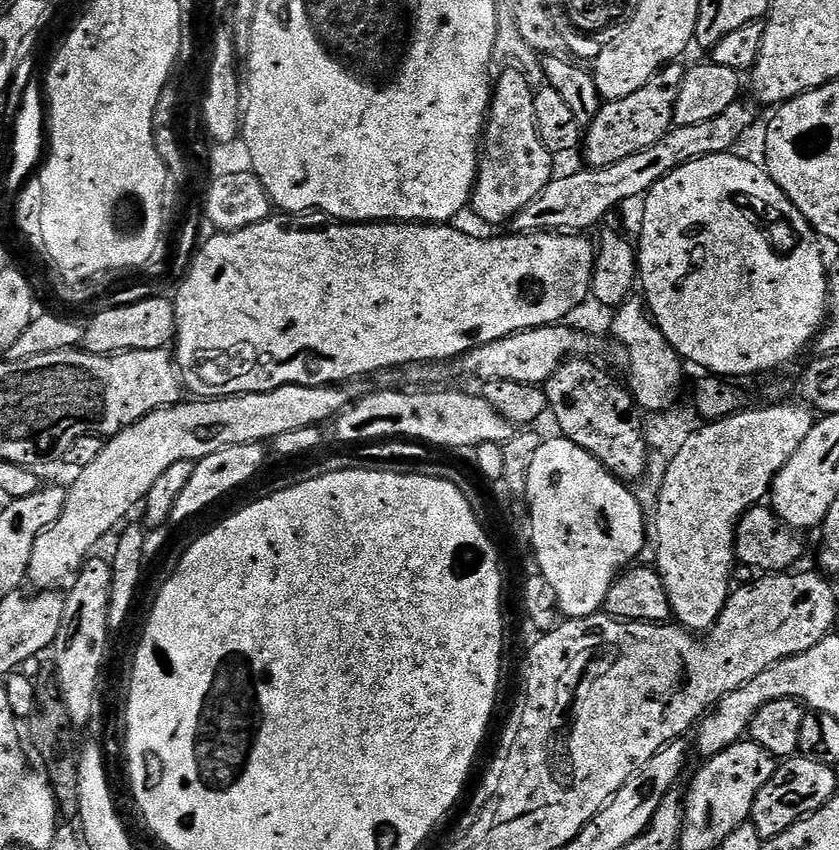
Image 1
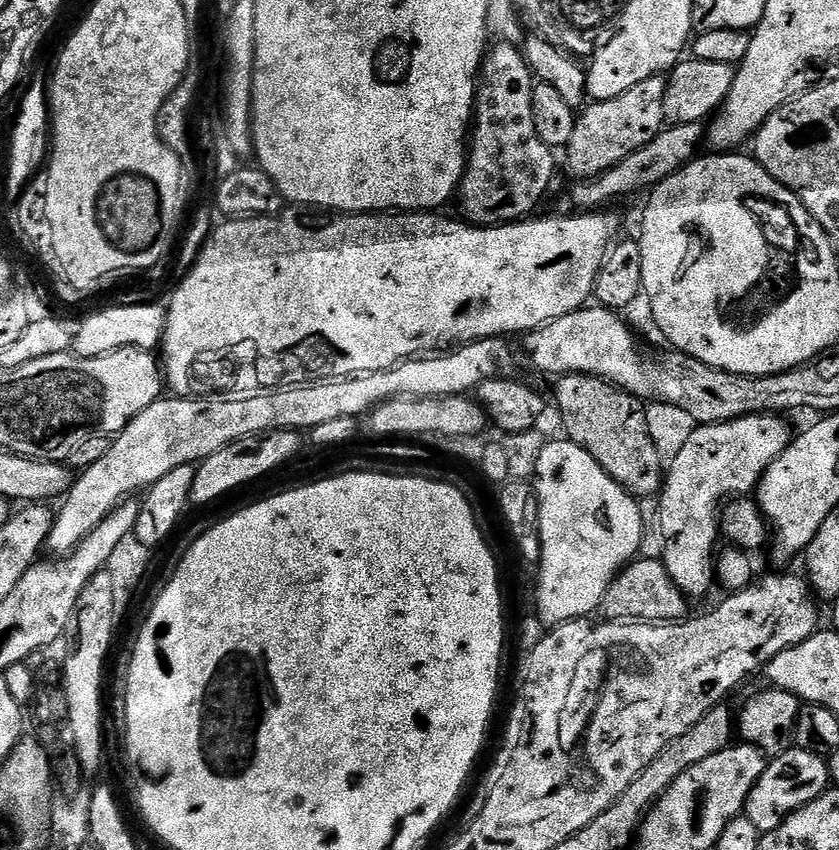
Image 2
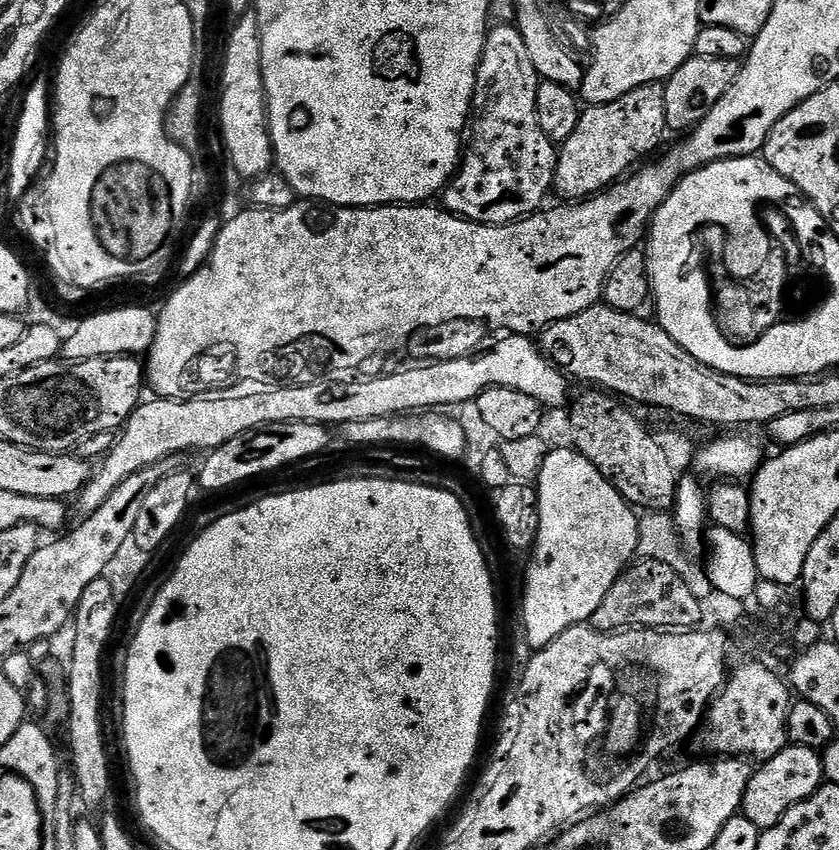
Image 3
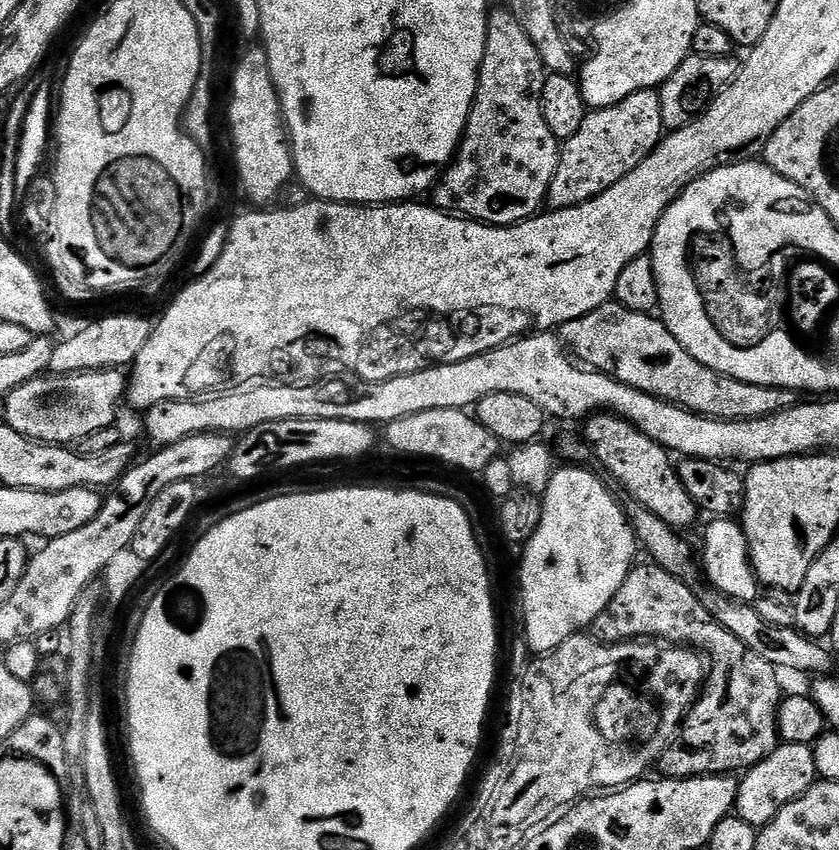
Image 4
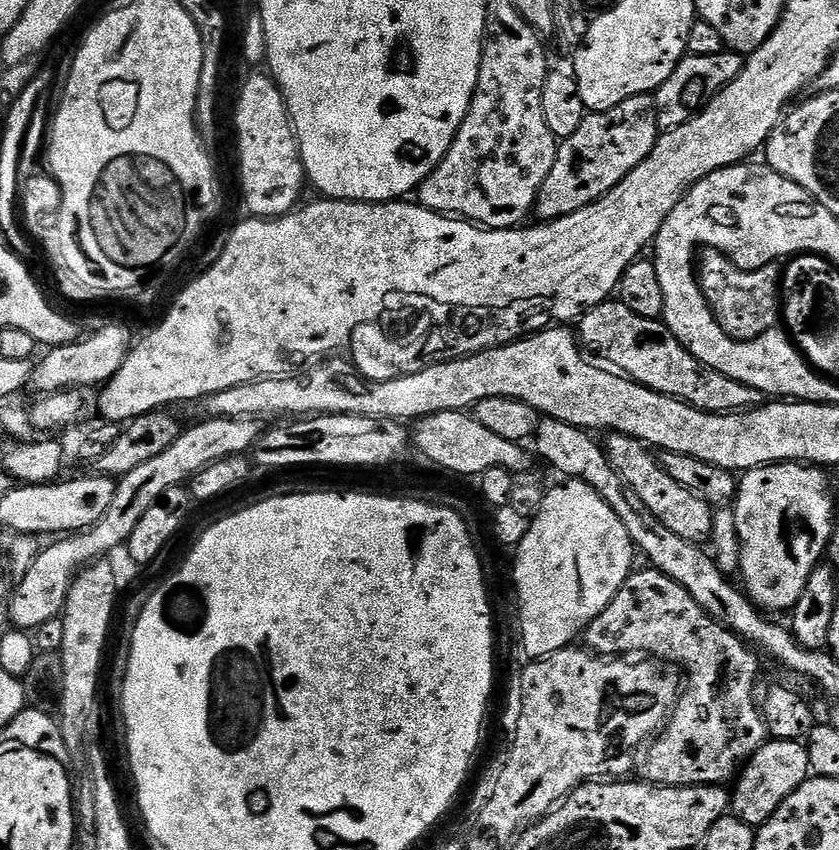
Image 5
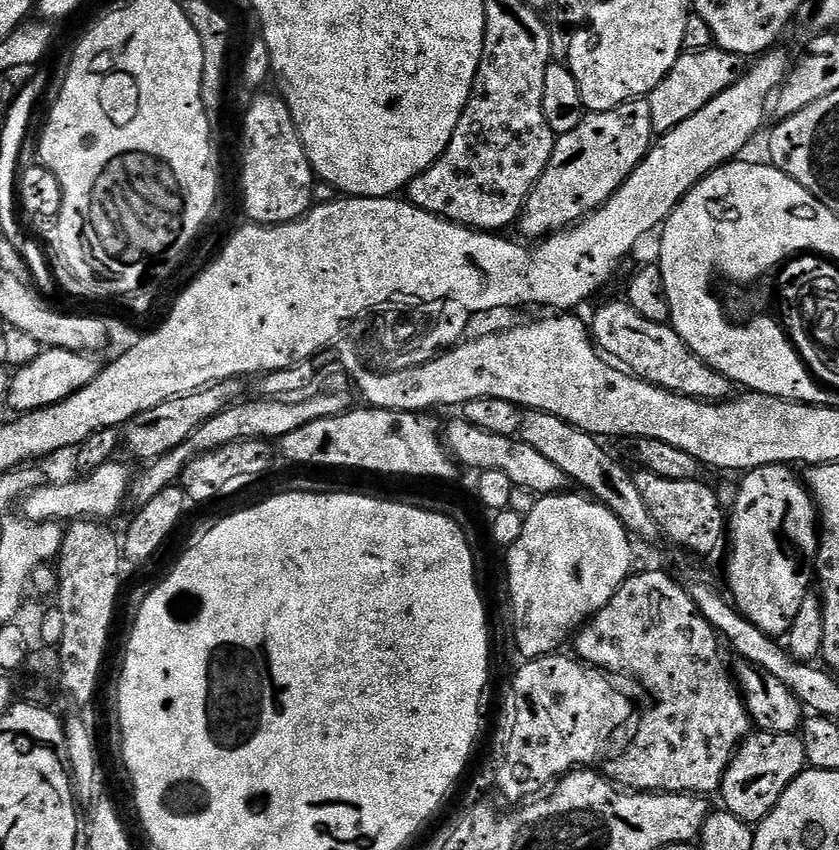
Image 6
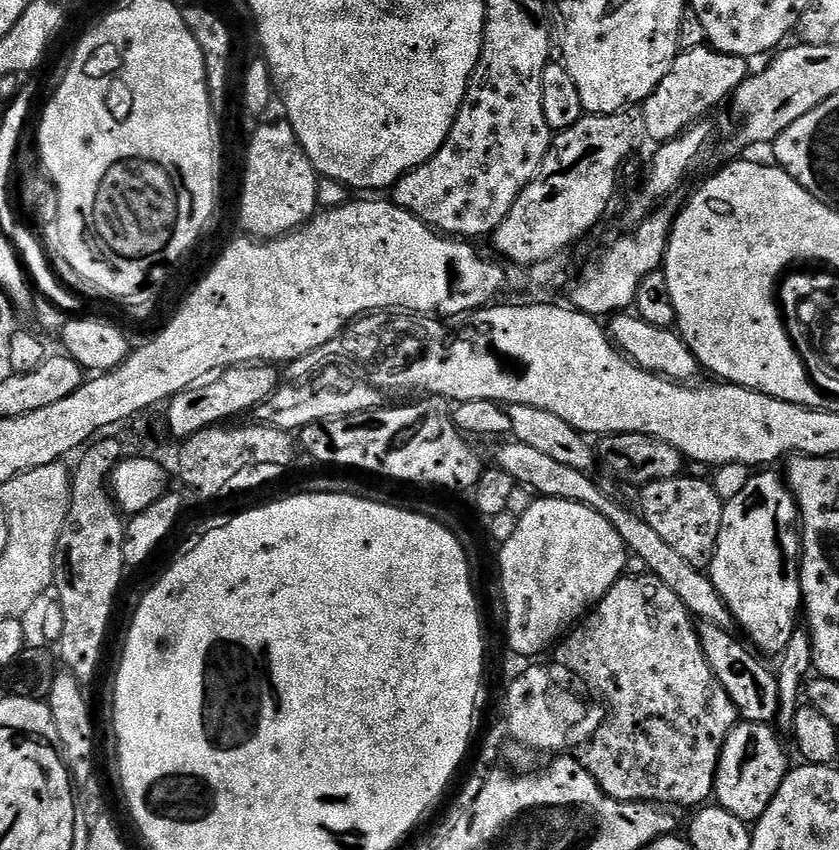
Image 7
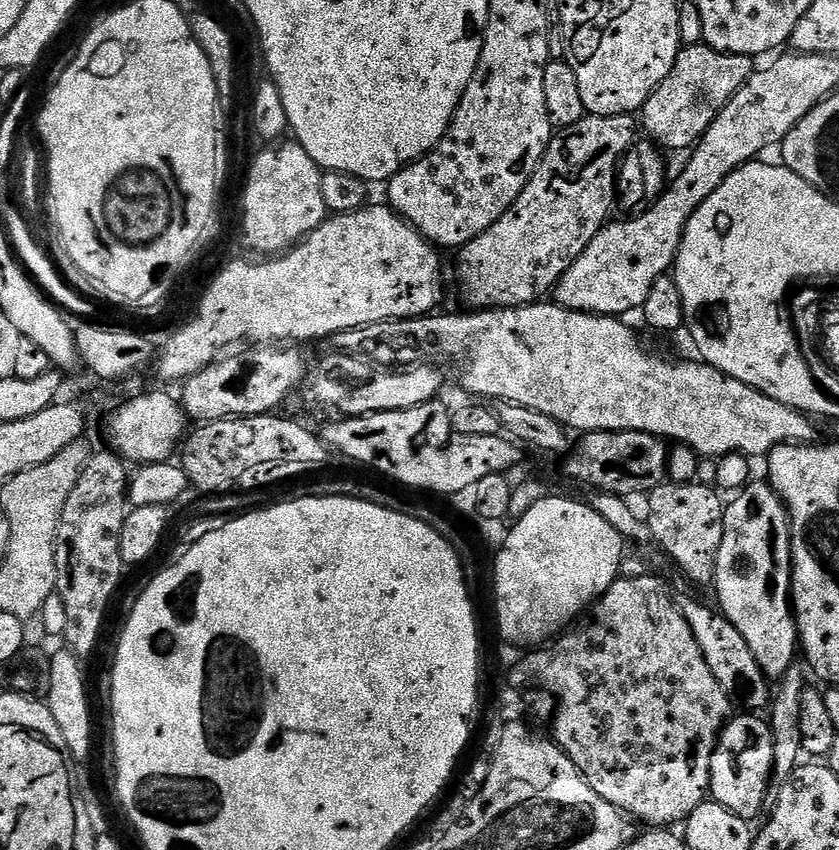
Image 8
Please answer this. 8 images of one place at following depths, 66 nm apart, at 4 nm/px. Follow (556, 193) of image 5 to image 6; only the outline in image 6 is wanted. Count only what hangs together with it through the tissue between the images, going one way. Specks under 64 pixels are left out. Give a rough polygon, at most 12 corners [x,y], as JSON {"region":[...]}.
{"region":[[647,99],[556,138],[520,214],[539,242],[603,208],[653,143]]}

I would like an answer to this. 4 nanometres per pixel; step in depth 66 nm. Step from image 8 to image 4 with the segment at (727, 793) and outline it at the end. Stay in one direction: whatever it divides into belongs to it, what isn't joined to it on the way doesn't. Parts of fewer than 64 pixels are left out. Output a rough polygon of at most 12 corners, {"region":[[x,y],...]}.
{"region":[[781,743],[740,780],[759,830],[817,783],[807,744]]}

